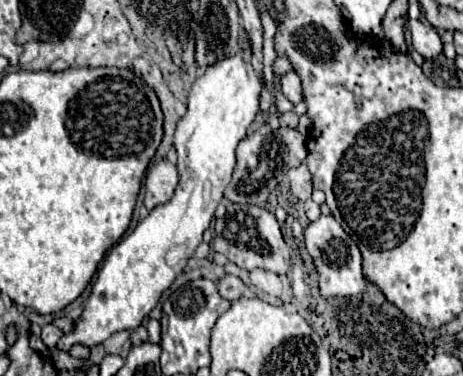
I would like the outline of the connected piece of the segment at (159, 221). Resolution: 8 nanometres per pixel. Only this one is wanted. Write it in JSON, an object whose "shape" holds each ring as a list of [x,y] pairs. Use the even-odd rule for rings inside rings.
{"shape":[[[248,40],[234,56],[208,66],[208,70],[192,84],[188,112],[178,122],[174,136],[180,174],[174,198],[168,204],[154,208],[132,234],[112,246],[75,329],[64,334],[58,342],[60,350],[68,352],[74,344],[92,348],[108,340],[114,332],[136,330],[158,304],[162,292],[184,270],[188,258],[194,256],[194,250],[202,242],[202,234],[210,226],[214,210],[222,200],[222,192],[232,178],[236,146],[246,138],[250,124],[260,112],[262,80],[250,60],[252,46]]]}

